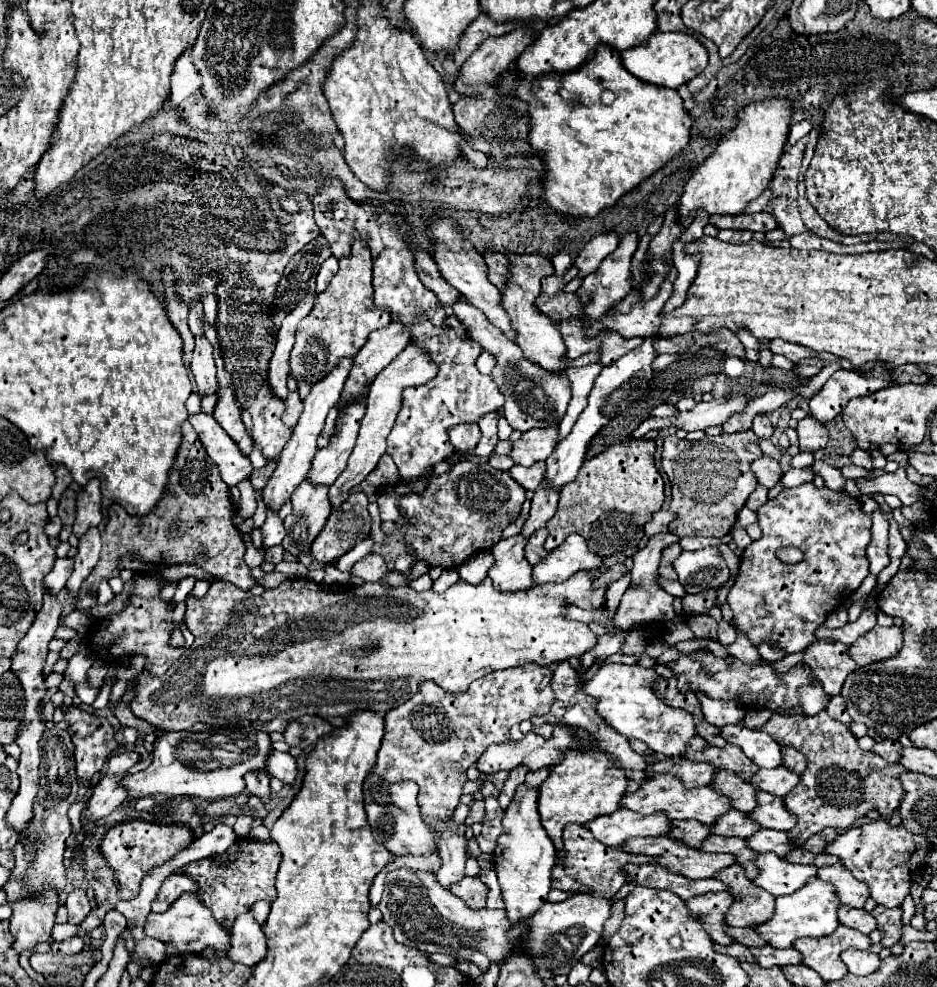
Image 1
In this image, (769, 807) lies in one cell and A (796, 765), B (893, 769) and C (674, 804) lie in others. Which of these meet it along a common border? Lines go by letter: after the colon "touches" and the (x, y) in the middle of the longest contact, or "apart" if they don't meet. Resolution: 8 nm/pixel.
A: apart
B: touches (790, 814)
C: apart

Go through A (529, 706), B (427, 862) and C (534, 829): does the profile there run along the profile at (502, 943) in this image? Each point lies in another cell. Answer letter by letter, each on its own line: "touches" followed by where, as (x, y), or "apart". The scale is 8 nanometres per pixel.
A: touches (439, 882)
B: touches (412, 868)
C: touches (508, 917)

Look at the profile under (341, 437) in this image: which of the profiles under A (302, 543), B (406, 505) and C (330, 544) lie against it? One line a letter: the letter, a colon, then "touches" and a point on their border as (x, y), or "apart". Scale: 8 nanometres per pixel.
A: touches (316, 483)
B: apart
C: apart

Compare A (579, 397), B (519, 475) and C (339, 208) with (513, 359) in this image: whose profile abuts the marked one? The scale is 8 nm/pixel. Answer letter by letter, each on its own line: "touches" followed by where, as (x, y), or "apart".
A: touches (570, 394)
B: apart
C: touches (498, 388)

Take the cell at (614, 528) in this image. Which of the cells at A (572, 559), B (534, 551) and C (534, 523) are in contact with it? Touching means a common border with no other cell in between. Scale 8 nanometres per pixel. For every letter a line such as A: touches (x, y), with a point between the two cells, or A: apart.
A: touches (583, 539)
B: touches (546, 538)
C: touches (556, 508)

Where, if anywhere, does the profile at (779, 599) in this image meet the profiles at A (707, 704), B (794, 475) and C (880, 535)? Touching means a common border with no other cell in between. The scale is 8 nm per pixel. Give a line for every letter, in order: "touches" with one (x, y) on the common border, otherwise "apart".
A: apart
B: touches (798, 485)
C: touches (869, 543)

